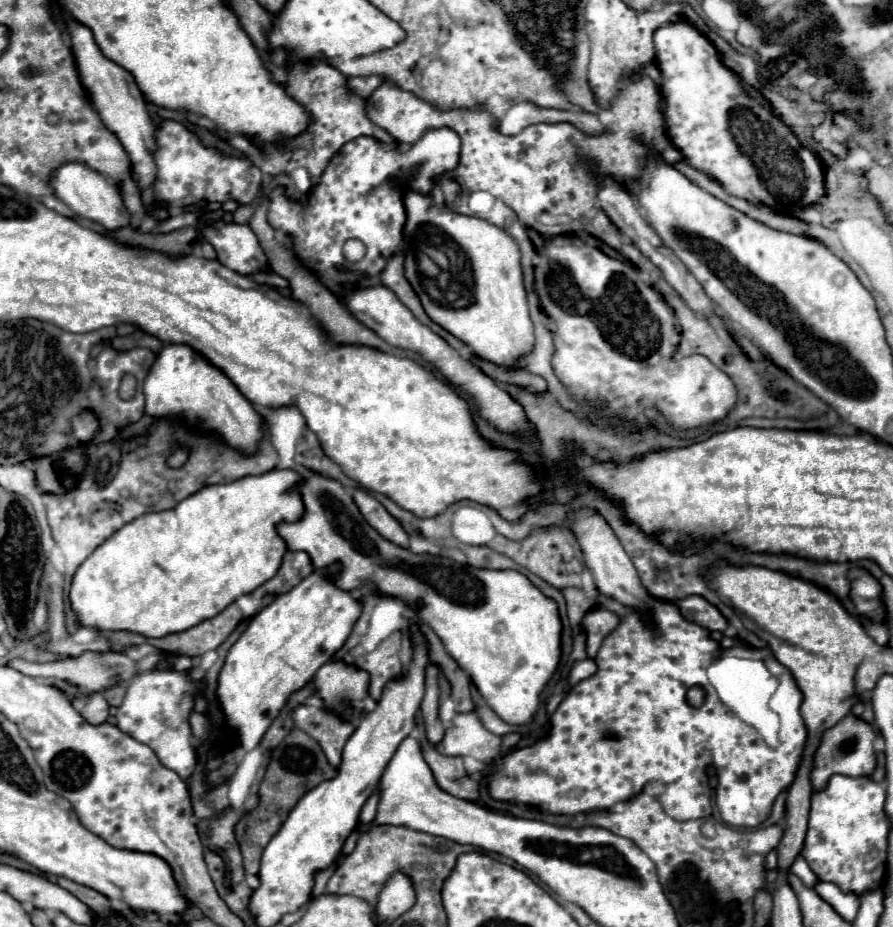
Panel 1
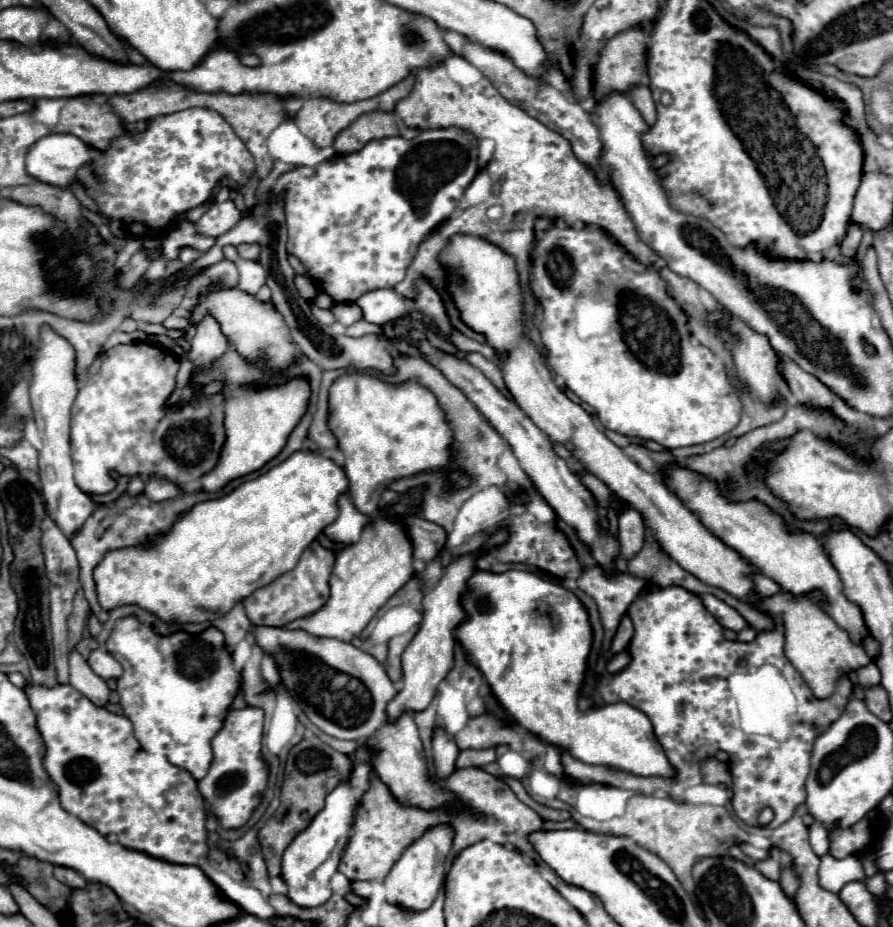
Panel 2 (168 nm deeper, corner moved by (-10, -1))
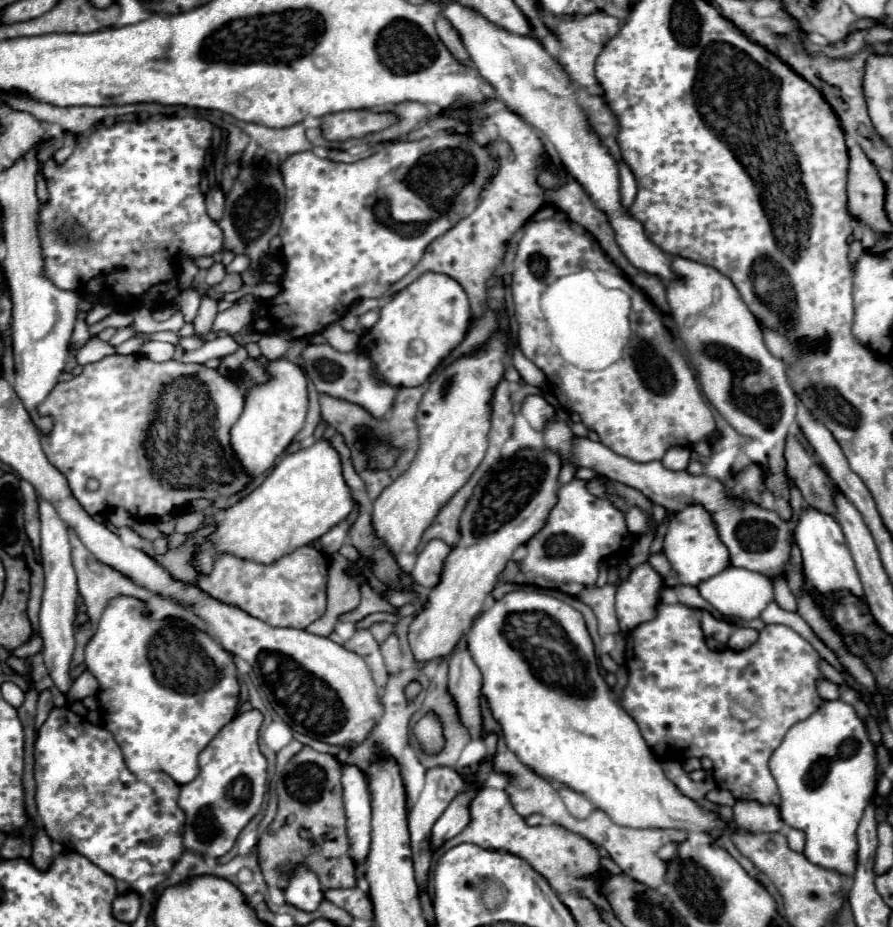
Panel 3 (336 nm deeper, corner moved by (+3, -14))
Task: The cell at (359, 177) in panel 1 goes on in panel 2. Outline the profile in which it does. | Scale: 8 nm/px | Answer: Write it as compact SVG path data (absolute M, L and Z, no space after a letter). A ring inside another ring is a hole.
M448 127L448 129L428 129L416 135L414 139L406 141L402 137L384 137L384 139L374 139L368 141L360 151L348 153L344 157L336 155L330 161L316 165L316 167L298 167L294 171L284 173L276 183L274 183L274 193L286 193L286 225L288 225L288 253L296 255L304 267L308 269L308 275L322 287L324 293L328 293L336 303L346 303L354 301L356 297L364 295L366 291L372 289L390 289L396 283L400 283L406 275L406 269L410 261L416 255L418 245L432 233L442 219L446 219L460 203L466 187L472 183L472 179L478 173L478 139L472 133L466 133L464 129L458 127Z

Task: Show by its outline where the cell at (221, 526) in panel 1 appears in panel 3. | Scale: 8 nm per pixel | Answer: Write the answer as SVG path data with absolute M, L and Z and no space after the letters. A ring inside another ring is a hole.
M317 440L309 448L285 454L269 472L261 486L243 496L223 512L217 532L201 540L193 554L193 566L199 572L211 572L213 560L221 554L235 554L259 564L273 564L299 546L311 544L327 530L337 526L353 510L351 488L343 480L339 452L329 440Z

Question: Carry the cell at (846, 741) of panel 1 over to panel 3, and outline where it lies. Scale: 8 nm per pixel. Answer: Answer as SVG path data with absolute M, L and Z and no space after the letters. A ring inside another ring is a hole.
M827 700L823 702L809 718L797 722L787 736L783 738L781 746L775 750L771 762L773 778L781 792L781 818L791 828L803 830L807 836L805 842L805 856L809 862L833 870L841 876L853 878L857 868L857 824L863 816L863 810L871 796L875 794L875 780L877 780L877 758L875 746L871 744L863 722L857 718L853 706L841 700Z

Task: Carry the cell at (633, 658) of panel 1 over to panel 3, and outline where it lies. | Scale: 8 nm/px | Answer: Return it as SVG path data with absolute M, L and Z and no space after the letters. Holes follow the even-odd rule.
M661 604L657 608L657 616L655 620L649 620L649 622L643 622L641 626L637 626L635 630L631 630L627 634L627 650L625 650L625 666L629 670L629 684L623 692L623 698L621 698L621 706L625 708L625 712L637 722L637 726L641 728L641 734L645 738L645 742L649 744L649 748L653 750L655 756L663 758L667 754L673 754L673 760L687 760L691 756L697 756L697 758L711 758L713 766L715 766L715 782L719 788L725 788L729 790L735 798L739 800L755 800L759 804L779 804L779 790L777 790L777 784L769 772L769 758L771 754L775 752L775 748L783 742L783 736L787 734L787 730L809 718L819 706L821 706L821 698L817 694L817 680L823 678L823 674L819 672L819 654L813 650L813 646L803 640L795 630L791 630L789 626L783 626L783 624L767 624L761 632L759 632L759 640L749 646L747 650L709 650L707 644L705 644L705 636L703 636L703 630L701 630L701 610L695 610L695 608L689 608L685 604ZM731 704L745 704L749 710L751 710L751 718L745 720L745 726L729 726L729 718L731 716Z

